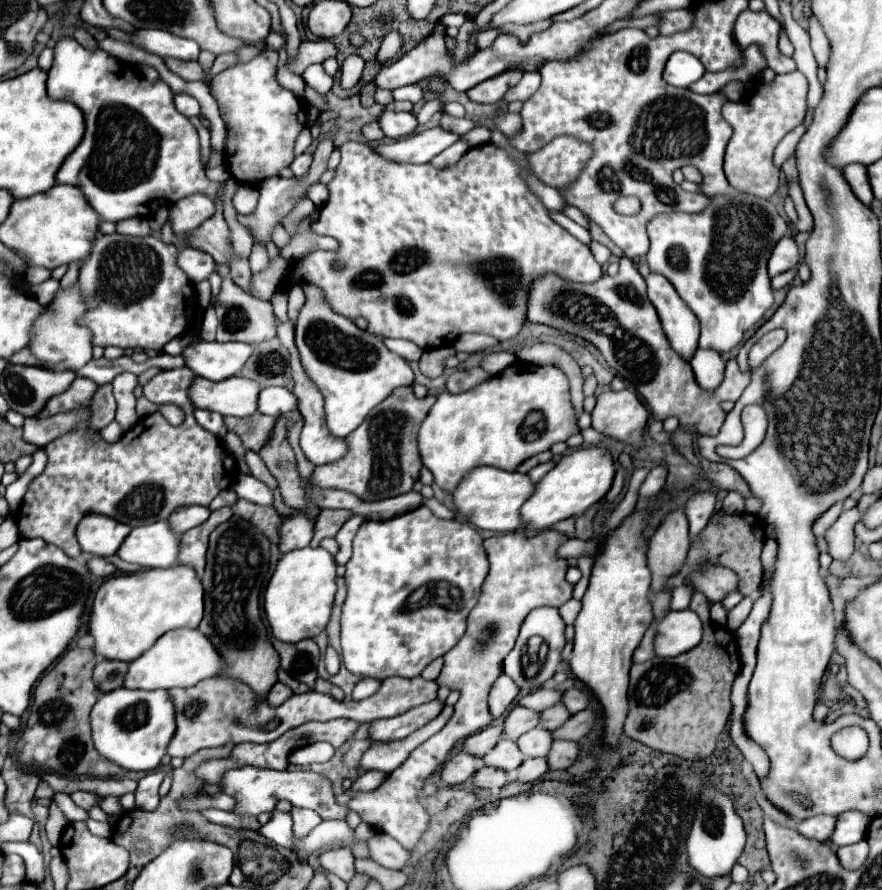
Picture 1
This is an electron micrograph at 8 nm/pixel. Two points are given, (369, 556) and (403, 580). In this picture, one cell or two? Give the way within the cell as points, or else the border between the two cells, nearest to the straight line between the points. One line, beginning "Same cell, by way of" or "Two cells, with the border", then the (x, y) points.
Same cell, by way of (389, 565)

